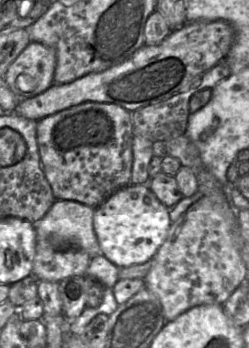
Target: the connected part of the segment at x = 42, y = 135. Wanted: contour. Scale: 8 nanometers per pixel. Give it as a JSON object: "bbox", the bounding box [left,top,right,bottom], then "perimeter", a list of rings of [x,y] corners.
{"bbox":[37,101,133,208],"perimeter":[[[87,101],[37,121],[41,165],[57,200],[72,200],[97,208],[117,190],[131,185],[133,125],[129,111],[114,103]]]}

